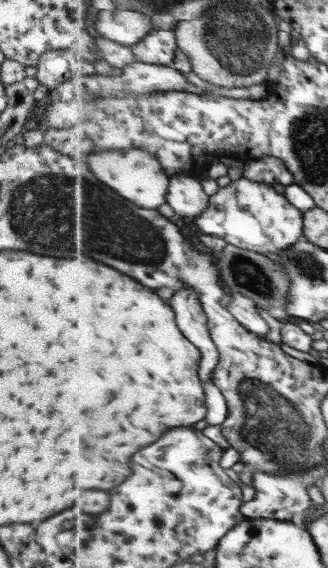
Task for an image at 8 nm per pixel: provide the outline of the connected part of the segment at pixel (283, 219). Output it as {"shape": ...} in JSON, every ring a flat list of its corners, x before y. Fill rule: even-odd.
{"shape":[[241,177,211,196,208,207,195,218,202,234,214,235,235,247,269,255,293,248,305,235,304,214,272,185]]}

